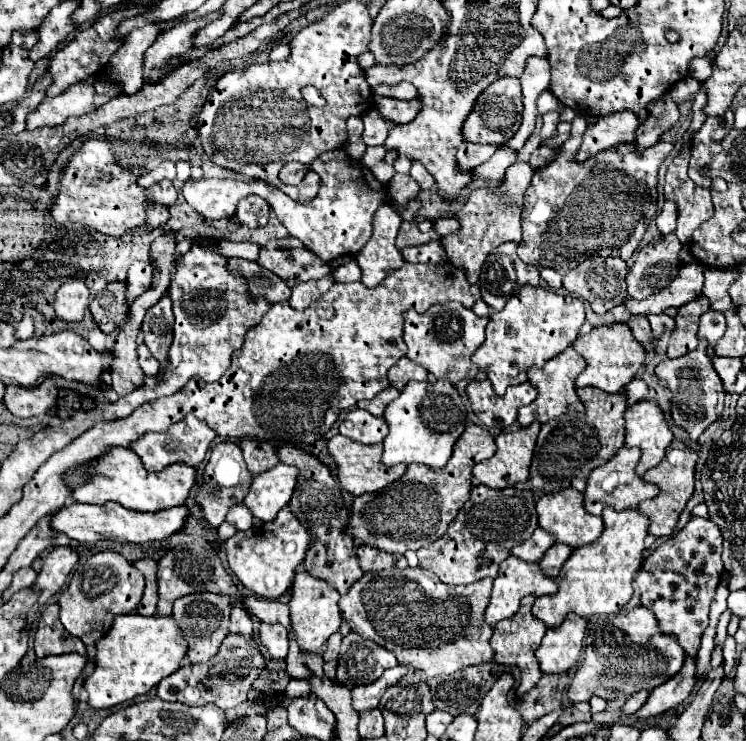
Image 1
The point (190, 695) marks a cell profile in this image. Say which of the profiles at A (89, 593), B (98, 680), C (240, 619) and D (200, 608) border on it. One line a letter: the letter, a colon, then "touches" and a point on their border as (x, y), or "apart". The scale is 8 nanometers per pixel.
A: apart
B: touches (171, 673)
C: touches (241, 634)
D: touches (212, 656)

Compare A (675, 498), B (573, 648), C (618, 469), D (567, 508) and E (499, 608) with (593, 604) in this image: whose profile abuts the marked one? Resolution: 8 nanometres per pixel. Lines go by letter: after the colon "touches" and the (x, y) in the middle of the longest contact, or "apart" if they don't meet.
A: touches (647, 516)
B: touches (566, 616)
C: touches (617, 509)
D: touches (597, 537)
E: touches (554, 592)

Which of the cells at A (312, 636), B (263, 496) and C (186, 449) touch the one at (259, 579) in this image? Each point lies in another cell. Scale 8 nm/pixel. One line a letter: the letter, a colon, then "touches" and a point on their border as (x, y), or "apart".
A: touches (294, 575)
B: touches (277, 513)
C: apart

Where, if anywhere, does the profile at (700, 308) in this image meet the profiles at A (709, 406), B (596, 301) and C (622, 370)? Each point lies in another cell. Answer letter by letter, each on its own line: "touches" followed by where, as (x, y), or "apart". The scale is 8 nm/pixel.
A: touches (685, 353)
B: apart
C: apart

